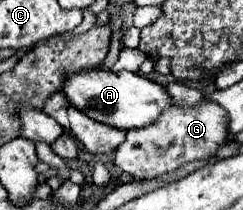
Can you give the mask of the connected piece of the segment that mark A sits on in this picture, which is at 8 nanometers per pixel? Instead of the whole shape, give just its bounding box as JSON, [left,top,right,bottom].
[62,67,172,131]

